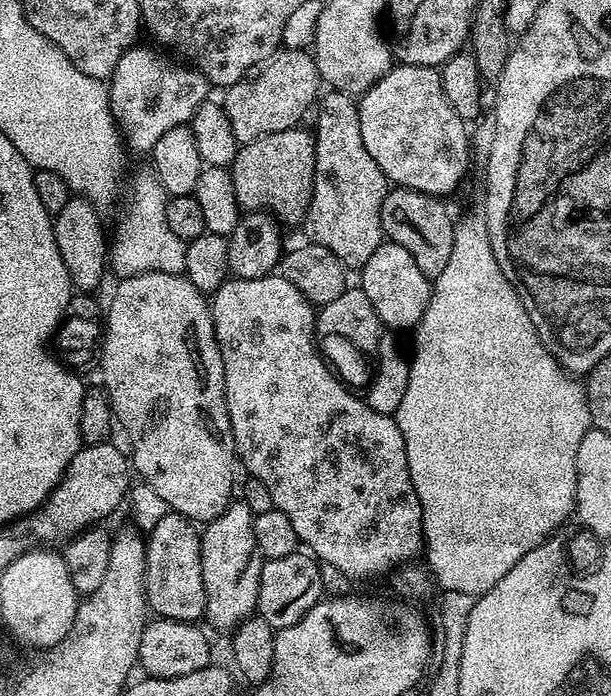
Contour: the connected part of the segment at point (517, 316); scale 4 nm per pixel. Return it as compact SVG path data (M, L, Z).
M479 211L476 212L462 217L461 220L459 217L454 230L454 251L450 254L450 262L446 262L446 270L442 270L442 274L434 278L432 297L426 306L426 314L422 314L414 329L416 341L412 348L410 347L410 382L406 382L402 406L398 406L394 417L398 430L402 430L402 442L406 446L410 482L422 506L422 548L426 556L428 552L427 569L435 583L437 580L441 584L444 592L459 590L462 594L475 597L490 590L516 563L526 558L530 550L543 544L571 517L576 507L578 446L592 428L592 415L588 409L585 389L581 385L579 388L572 381L575 379L560 367L560 363L552 357L550 349L541 342L534 322L530 322L530 314L526 314L526 306L522 306L522 298L518 298L514 286L508 281L506 274L502 274L502 266L498 266L498 258L494 258L487 219Z

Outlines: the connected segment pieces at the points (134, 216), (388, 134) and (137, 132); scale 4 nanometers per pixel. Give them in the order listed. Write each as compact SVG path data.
M147 175L133 182L128 209L116 228L116 241L113 239L110 244L110 268L120 278L147 272L181 274L184 271L185 241L180 240L170 226L166 226L166 206L170 197L155 175Z
M397 63L358 103L362 142L393 185L441 198L459 186L470 164L470 132L446 102L436 68Z
M133 46L118 58L118 66L114 66L110 77L110 87L108 89L108 100L112 103L112 117L116 119L116 126L120 129L123 143L127 151L151 153L154 142L166 134L166 130L174 130L180 124L188 124L192 115L209 99L208 91L210 85L206 77L201 72L196 71L191 66L183 63L171 64L164 56L159 56L155 52L157 49L140 48Z

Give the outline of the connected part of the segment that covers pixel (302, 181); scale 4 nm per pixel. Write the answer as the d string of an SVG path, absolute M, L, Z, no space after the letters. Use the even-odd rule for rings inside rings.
M297 126L290 130L266 134L254 142L243 145L237 151L230 171L232 173L232 181L234 182L234 194L245 213L267 210L278 217L281 225L296 224L296 226L300 226L303 225L308 213L308 207L310 206L310 198L314 190L315 169L316 137L309 129L307 132L304 126Z

